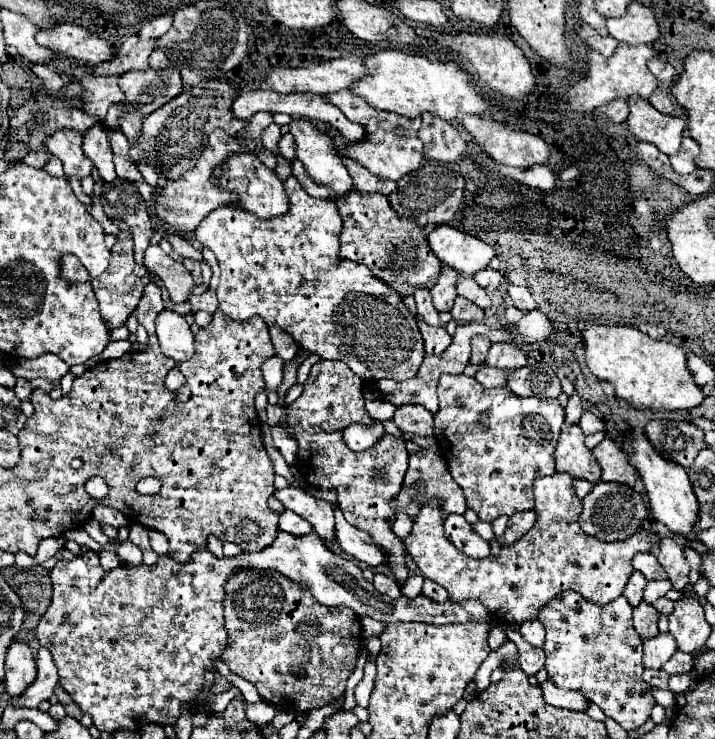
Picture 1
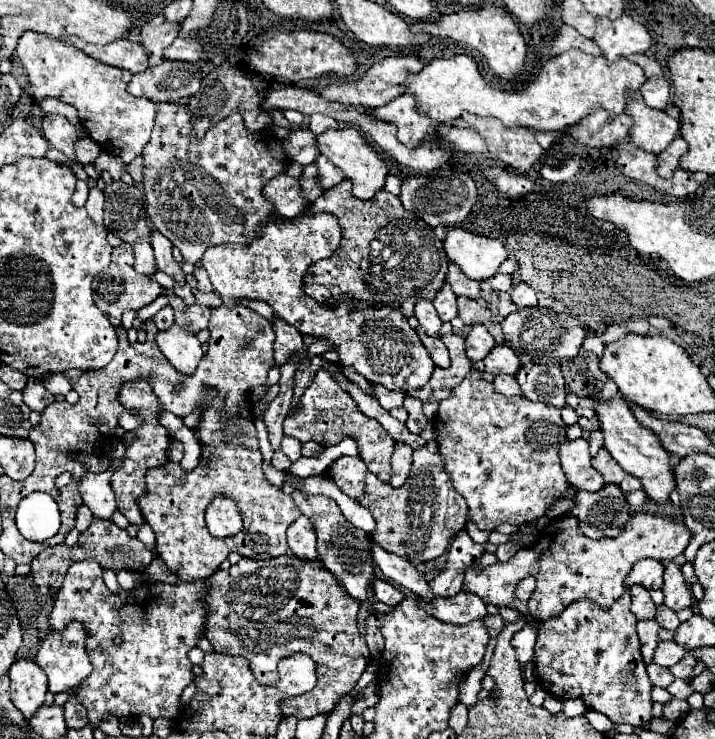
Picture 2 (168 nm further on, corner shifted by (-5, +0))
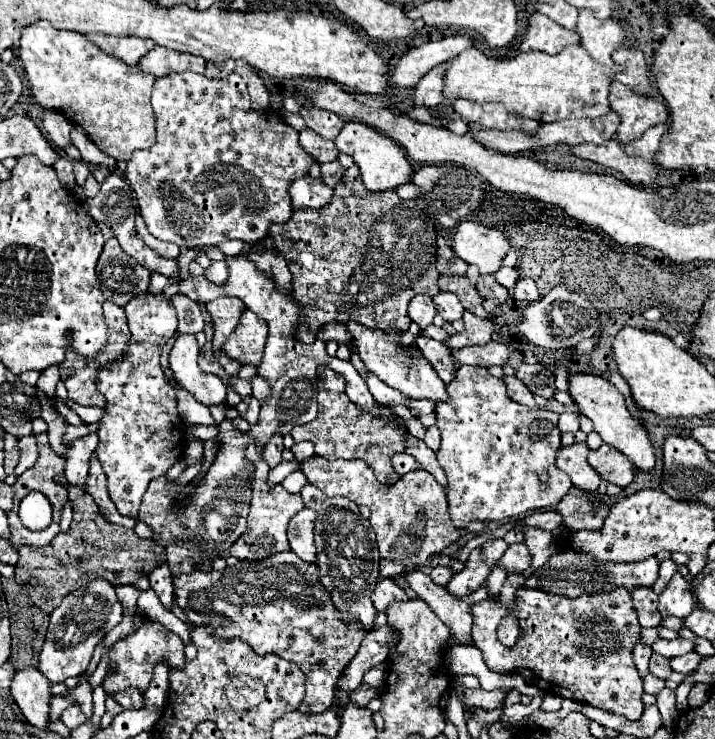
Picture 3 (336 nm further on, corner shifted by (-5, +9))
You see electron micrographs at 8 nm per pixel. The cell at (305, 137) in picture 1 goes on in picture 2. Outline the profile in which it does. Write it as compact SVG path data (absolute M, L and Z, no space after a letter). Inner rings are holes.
M345 127L345 129L327 129L325 133L317 135L317 145L319 145L319 153L325 155L337 169L343 171L345 179L349 179L353 183L353 193L359 199L369 199L373 197L379 189L383 189L385 185L385 177L387 177L387 167L383 163L383 159L375 153L375 149L365 141L365 137L361 135L359 129L355 127Z

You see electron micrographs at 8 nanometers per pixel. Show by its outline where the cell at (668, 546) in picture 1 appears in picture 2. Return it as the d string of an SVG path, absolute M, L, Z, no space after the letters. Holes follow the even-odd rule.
M673 561L665 567L663 593L665 593L665 605L669 609L673 609L673 611L679 611L679 609L689 607L693 603L693 599L691 599L691 587L683 579L681 567L675 565Z

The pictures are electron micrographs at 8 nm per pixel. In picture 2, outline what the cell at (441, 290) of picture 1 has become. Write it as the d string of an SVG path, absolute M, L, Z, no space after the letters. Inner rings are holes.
M445 283L445 285L439 289L439 295L435 297L433 305L435 305L435 309L437 309L441 321L451 321L453 317L457 317L457 295L453 293L451 285Z

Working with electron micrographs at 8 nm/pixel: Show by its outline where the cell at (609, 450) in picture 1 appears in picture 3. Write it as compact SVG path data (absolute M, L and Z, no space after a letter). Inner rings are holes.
M603 444L597 450L589 450L589 466L607 482L615 486L629 486L635 478L635 466L609 444Z

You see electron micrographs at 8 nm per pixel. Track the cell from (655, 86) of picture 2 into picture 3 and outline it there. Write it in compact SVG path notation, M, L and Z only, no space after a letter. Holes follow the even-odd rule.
M623 46L613 52L613 62L625 68L623 72L613 76L615 80L633 88L637 94L649 94L651 80L647 78L647 64L645 64L645 56L641 50Z

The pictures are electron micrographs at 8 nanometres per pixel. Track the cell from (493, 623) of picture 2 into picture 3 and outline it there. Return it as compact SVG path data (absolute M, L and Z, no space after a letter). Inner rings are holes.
M521 586L515 606L505 608L497 598L471 606L475 646L483 652L489 670L499 674L519 674L525 682L547 694L585 702L613 714L639 720L643 714L643 680L633 664L633 646L639 642L639 622L631 596L625 588L607 594L583 594L579 598L553 596ZM513 612L519 620L521 636L513 648L498 645L495 630L499 620Z

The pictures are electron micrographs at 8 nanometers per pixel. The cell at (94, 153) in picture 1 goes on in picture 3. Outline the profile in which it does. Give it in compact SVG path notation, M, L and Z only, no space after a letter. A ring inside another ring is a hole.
M45 110L43 116L43 130L47 132L47 138L59 146L65 148L69 142L69 130L71 130L71 122L61 114L61 112L53 112L53 110Z

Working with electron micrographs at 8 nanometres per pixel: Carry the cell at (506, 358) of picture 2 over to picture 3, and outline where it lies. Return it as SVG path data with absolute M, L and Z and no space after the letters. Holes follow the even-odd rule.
M487 342L483 346L467 346L459 350L451 350L455 362L473 364L473 366L503 366L509 358L509 348L501 342Z

